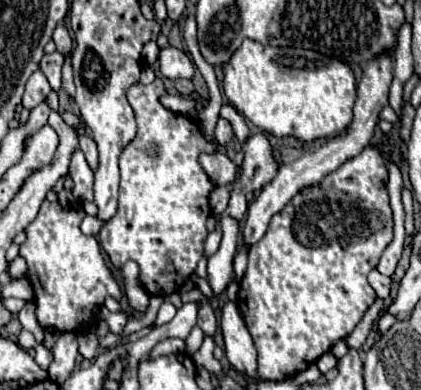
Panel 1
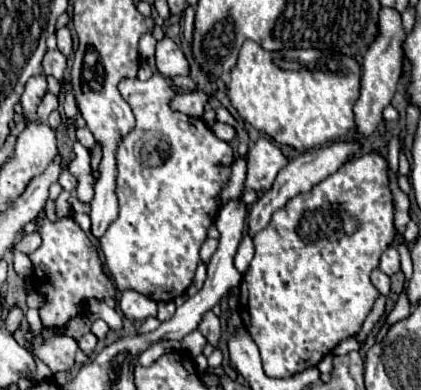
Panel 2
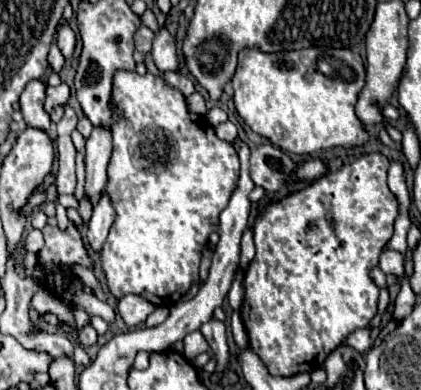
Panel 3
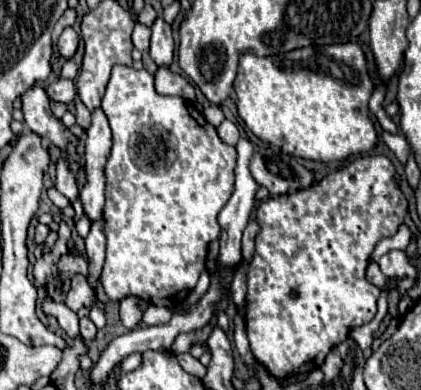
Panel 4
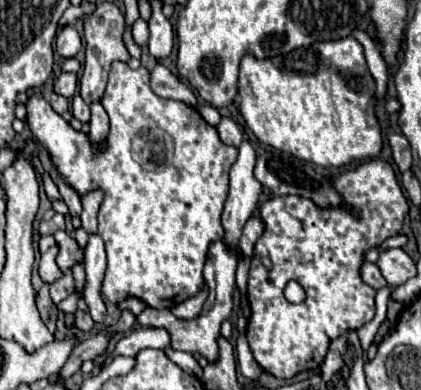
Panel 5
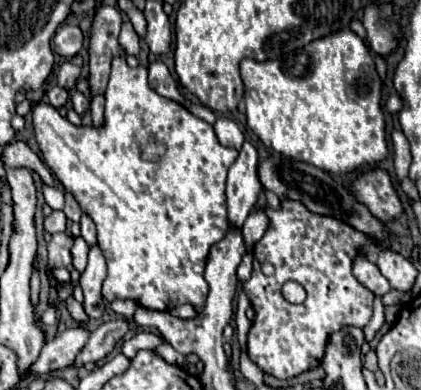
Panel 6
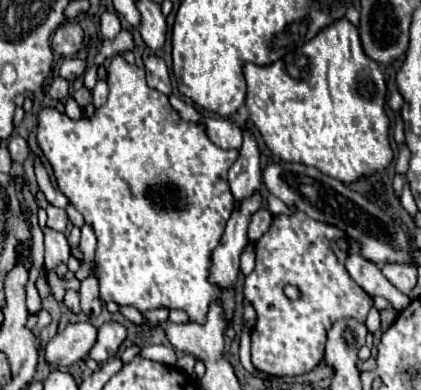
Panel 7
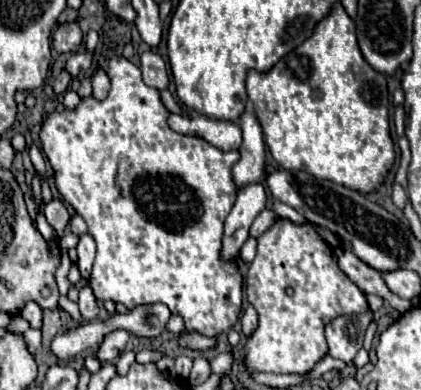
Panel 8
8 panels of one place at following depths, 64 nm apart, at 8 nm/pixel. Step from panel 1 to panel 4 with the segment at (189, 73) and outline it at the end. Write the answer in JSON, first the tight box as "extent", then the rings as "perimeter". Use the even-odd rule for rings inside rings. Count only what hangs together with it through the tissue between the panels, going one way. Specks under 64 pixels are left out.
{"extent":[150,20,174,66],"perimeter":[[[156,20],[150,38],[150,56],[158,66],[170,66],[174,60],[174,38],[172,28],[164,20]]]}

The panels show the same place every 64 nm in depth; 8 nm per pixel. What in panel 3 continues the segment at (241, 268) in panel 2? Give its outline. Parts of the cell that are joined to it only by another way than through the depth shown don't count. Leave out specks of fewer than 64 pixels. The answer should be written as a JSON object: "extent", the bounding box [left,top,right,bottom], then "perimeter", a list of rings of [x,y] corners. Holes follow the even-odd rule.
{"extent":[240,230,254,270],"perimeter":[[[246,230],[242,236],[242,252],[240,252],[240,268],[244,270],[254,256],[254,242],[252,242],[252,230]]]}

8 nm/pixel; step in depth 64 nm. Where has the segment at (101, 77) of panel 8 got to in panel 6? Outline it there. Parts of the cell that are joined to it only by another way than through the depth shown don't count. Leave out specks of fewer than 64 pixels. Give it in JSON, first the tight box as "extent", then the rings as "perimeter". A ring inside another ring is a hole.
{"extent":[90,96,104,128],"perimeter":[[[104,96],[92,98],[90,110],[92,110],[92,124],[96,124],[96,128],[100,128],[100,124],[104,124]]]}

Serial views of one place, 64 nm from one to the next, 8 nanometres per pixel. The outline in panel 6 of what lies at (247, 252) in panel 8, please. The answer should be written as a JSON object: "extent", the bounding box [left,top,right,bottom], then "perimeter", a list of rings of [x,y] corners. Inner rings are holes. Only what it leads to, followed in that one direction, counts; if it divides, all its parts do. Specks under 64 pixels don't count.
{"extent":[238,254,252,282],"perimeter":[[[244,254],[242,256],[242,262],[238,266],[238,280],[240,282],[246,282],[250,278],[250,272],[252,272],[252,254]]]}

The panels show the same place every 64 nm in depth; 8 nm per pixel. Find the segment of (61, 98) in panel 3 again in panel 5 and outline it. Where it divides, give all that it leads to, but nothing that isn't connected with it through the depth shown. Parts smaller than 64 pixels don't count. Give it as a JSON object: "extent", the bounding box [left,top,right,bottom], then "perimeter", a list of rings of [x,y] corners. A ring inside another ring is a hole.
{"extent":[54,74,76,98],"perimeter":[[[60,74],[60,78],[54,82],[54,92],[64,98],[72,98],[76,92],[76,80],[76,74]]]}

